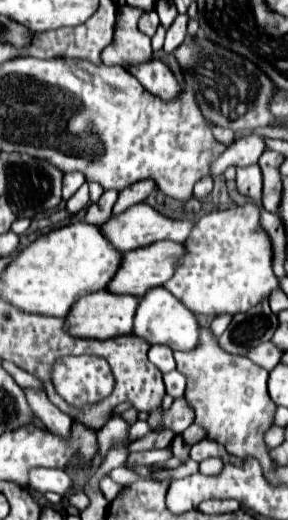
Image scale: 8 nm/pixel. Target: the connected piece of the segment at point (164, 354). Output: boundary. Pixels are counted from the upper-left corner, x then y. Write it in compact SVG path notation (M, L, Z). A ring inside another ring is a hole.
M151 345L149 349L149 361L161 371L161 373L169 373L175 369L175 359L173 359L173 351L167 345Z

